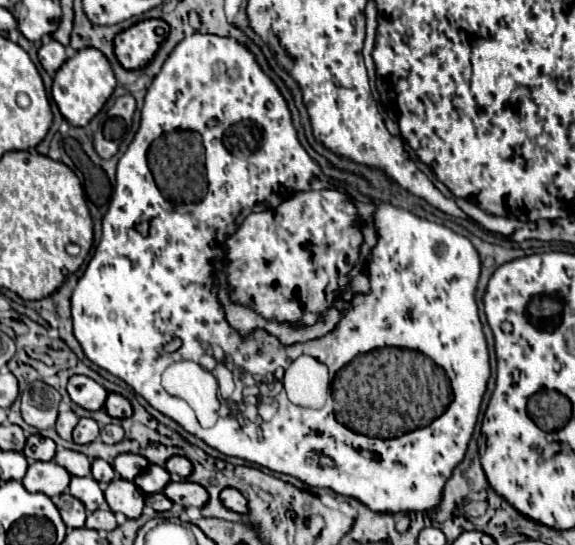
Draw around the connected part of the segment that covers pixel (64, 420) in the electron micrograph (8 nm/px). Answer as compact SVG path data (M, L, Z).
M64 411L58 415L58 421L56 421L56 433L66 439L66 441L72 441L72 431L78 423L78 415L74 411Z

